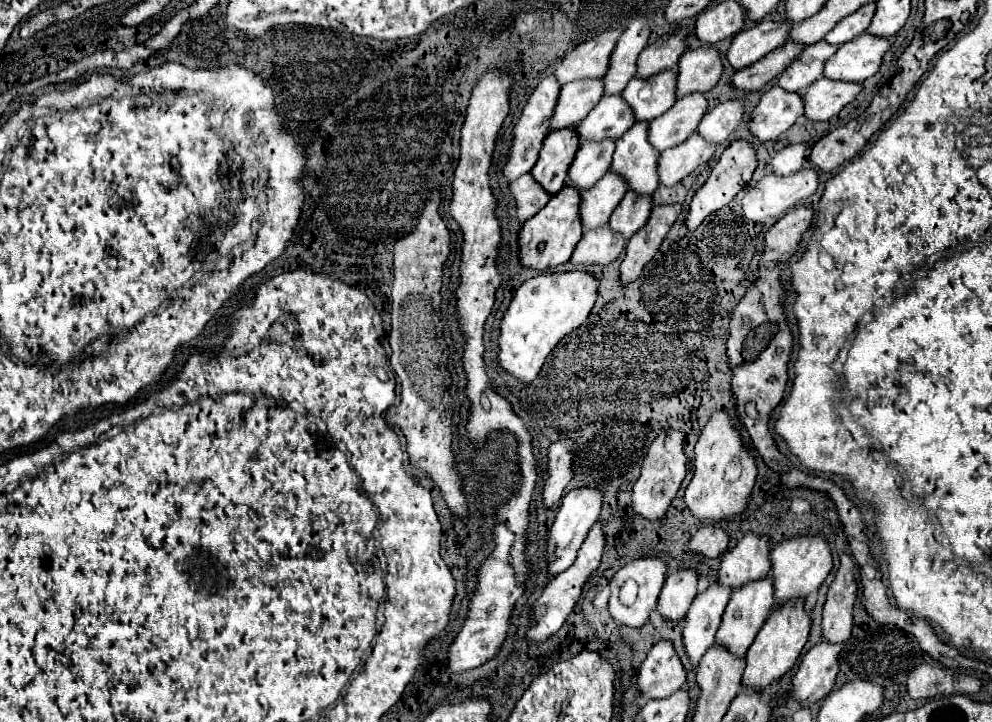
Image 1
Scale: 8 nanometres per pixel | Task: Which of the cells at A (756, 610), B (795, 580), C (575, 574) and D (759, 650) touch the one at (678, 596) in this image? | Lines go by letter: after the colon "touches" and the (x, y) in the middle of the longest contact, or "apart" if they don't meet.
A: apart
B: apart
C: apart
D: apart

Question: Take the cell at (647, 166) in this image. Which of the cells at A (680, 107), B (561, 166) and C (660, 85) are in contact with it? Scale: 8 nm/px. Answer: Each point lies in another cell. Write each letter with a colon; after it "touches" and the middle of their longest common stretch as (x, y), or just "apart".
A: touches (649, 142)
B: apart
C: touches (641, 121)

